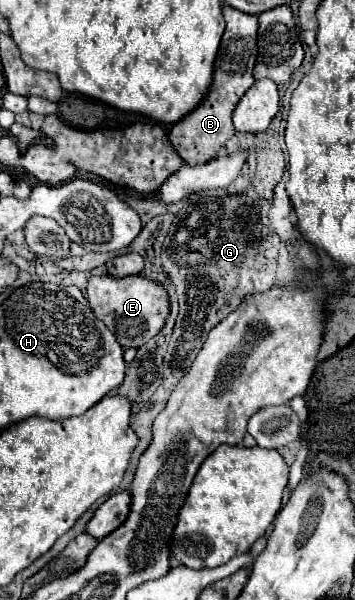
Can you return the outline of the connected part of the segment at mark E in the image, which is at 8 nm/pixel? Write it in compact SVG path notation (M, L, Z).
M127 276L127 278L91 278L87 282L85 298L89 300L95 316L105 322L105 326L115 334L117 342L123 348L139 348L151 340L165 324L169 314L167 292L155 280L145 276Z

